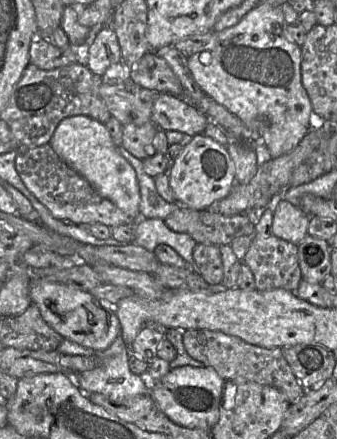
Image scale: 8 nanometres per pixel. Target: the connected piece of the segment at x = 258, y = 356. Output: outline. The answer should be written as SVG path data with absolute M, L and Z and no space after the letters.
M206 329L186 330L183 344L193 359L201 362L204 367L213 368L225 381L230 380L238 384L255 382L275 387L286 396L291 405L296 404L304 396L304 387L293 374L283 356L282 348L266 349L220 331Z

